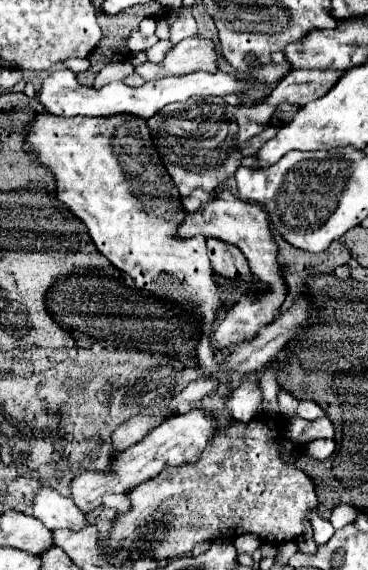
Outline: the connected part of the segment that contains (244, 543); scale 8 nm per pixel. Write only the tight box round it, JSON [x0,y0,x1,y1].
[233,534,259,554]

